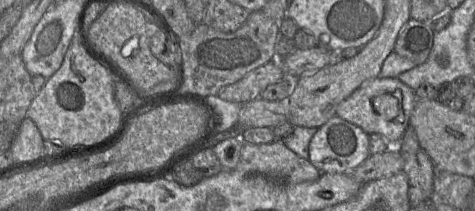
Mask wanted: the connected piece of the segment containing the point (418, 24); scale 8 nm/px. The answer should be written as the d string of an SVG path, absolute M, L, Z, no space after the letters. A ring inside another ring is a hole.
M410 19L397 37L394 52L421 65L432 50L434 34L427 23Z

